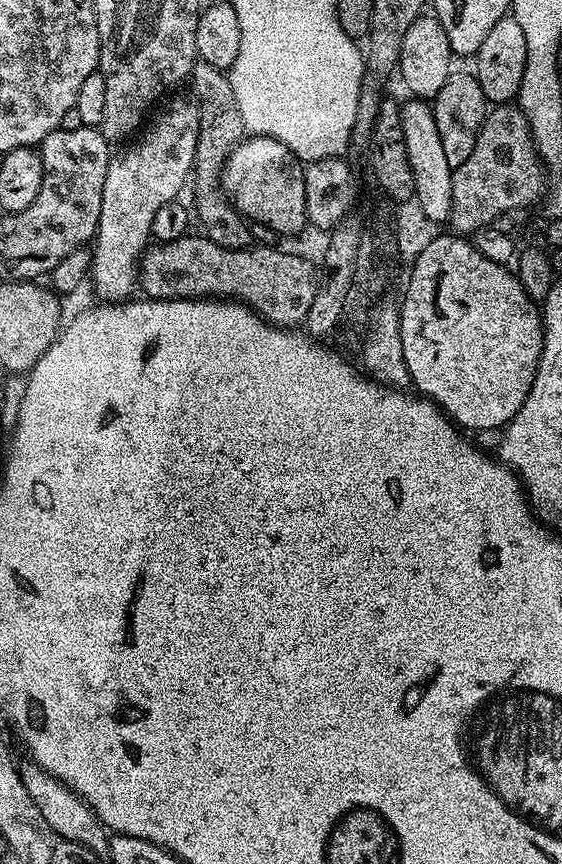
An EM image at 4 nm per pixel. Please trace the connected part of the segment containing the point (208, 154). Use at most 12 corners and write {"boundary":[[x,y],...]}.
{"boundary":[[198,62],[200,125],[190,192],[203,235],[230,250],[253,229],[222,187],[245,139],[228,72]]}

